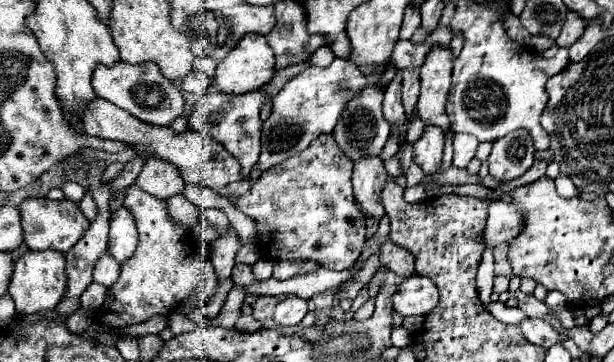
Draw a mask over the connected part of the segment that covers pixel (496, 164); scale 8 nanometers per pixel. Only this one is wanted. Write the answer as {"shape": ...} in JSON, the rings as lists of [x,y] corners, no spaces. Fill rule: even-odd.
{"shape":[[[515,130],[493,144],[489,156],[489,174],[499,182],[523,176],[535,162],[535,146],[525,130]]]}

